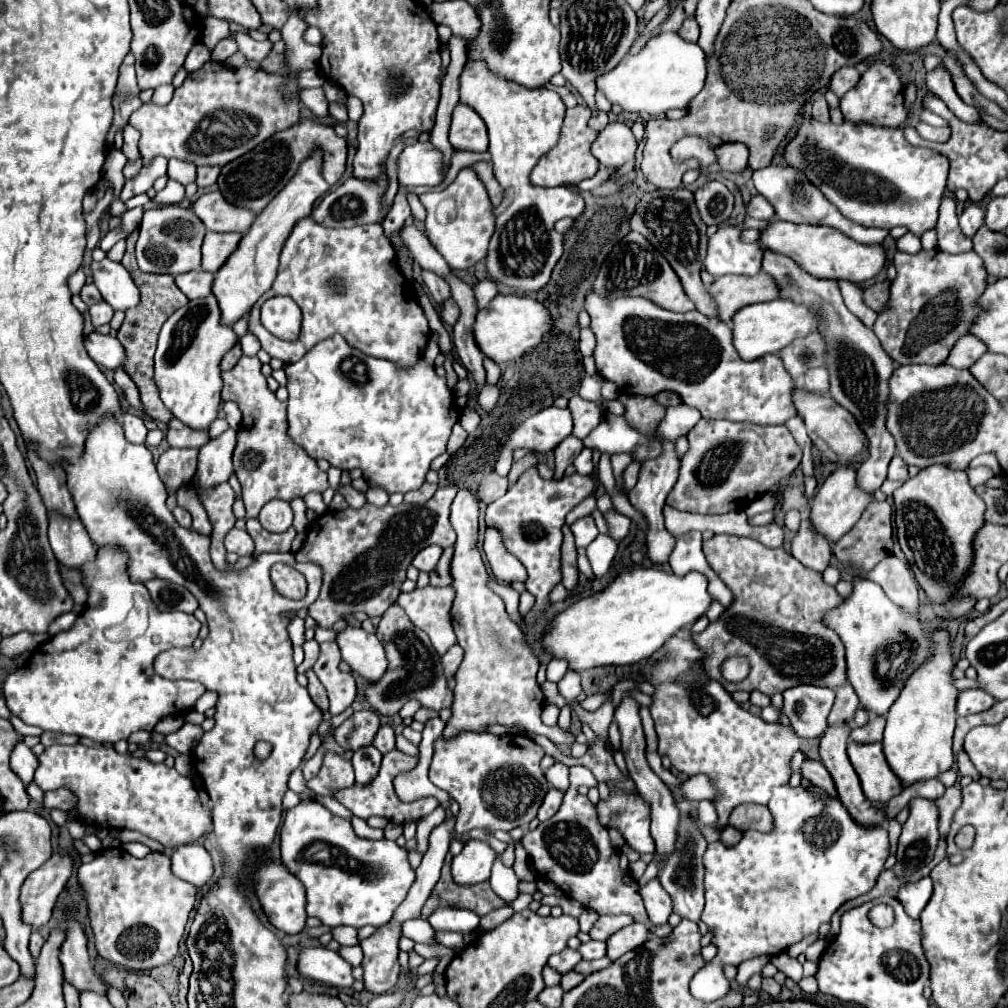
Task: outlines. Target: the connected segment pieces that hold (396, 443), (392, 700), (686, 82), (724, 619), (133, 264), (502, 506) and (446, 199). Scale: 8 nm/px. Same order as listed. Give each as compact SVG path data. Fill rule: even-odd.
M341 335L317 343L297 363L289 363L285 373L291 439L313 459L327 459L339 469L361 469L369 485L379 485L387 489L387 493L419 489L425 483L431 461L445 451L451 427L459 421L459 407L455 405L451 391L447 395L445 379L437 377L425 359L419 359L413 369L399 375L399 369L393 363L357 351Z
M391 605L385 615L381 617L381 623L377 627L377 637L383 641L389 669L381 677L381 681L369 683L365 689L365 701L371 705L373 711L379 711L381 715L395 715L409 699L417 699L423 707L441 711L451 709L453 705L453 691L447 687L447 677L443 673L441 655L433 649L427 633L413 627L409 617L399 605Z
M657 33L649 39L649 43L637 55L625 55L623 61L609 73L597 79L597 89L607 95L611 103L619 103L625 111L631 113L647 113L651 117L663 115L669 109L687 109L689 101L703 89L707 69L705 69L705 53L697 43L689 43L681 39L677 33Z
M713 535L709 541L703 541L703 553L713 571L719 575L721 581L733 591L735 599L725 609L725 613L715 621L709 623L709 627L693 635L693 641L703 651L703 671L709 679L721 683L729 693L733 691L761 691L765 695L783 693L785 689L791 689L793 685L821 685L837 689L847 683L847 665L845 665L845 649L837 633L827 629L823 625L823 613L837 607L843 599L835 591L835 587L827 585L821 577L821 573L813 573L813 569L805 569L791 553L787 553L783 547L769 549L763 543L751 539L751 537L737 537L737 535ZM793 591L793 615L783 615L779 611L779 601ZM733 655L743 655L751 663L751 673L741 683L729 683L721 675L721 663Z
M133 231L127 237L127 251L125 251L125 257L123 257L121 263L131 273L135 285L139 287L141 301L139 301L137 307L125 311L125 321L121 325L121 333L117 333L117 339L125 345L125 351L127 351L125 371L139 385L143 411L149 417L153 417L153 421L167 423L173 415L169 413L169 409L165 409L163 401L159 399L159 389L157 389L157 385L153 381L153 353L155 353L155 347L157 347L157 335L161 331L161 325L169 319L171 313L175 313L179 307L187 305L187 297L179 291L179 287L175 285L175 281L173 281L171 275L151 275L151 273L143 273L137 267L137 261L135 261L135 243L137 243L137 231Z
M531 467L527 469L519 481L515 485L509 487L509 491L493 501L489 507L487 507L487 513L485 513L485 521L489 527L495 527L503 533L503 539L505 539L505 547L525 565L527 569L527 591L531 591L537 599L535 599L535 609L531 609L527 615L525 615L525 621L527 623L535 623L549 607L549 593L553 591L553 587L557 583L561 583L561 543L563 543L563 525L565 525L565 515L575 509L583 499L587 499L591 493L595 491L595 483L593 479L587 475L565 475L563 479L555 481L545 481L539 477L537 473L537 467Z
M463 167L449 187L445 187L443 191L423 193L419 195L419 201L427 209L425 235L445 257L451 271L469 269L477 261L487 257L487 247L495 231L495 217L493 205L487 197L487 189L485 185L481 185L477 173L473 173L473 167Z

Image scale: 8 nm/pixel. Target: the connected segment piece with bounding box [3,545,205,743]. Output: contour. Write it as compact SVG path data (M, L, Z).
M117 545L97 547L95 561L81 565L81 581L87 587L87 609L77 617L71 629L61 631L41 643L21 669L7 675L3 693L13 715L27 725L37 725L43 731L73 733L89 737L97 743L115 743L127 739L133 731L153 731L159 719L179 715L193 709L195 701L205 693L197 681L169 681L153 671L153 661L161 651L171 647L191 647L199 637L201 623L195 615L181 611L159 611L143 583L133 583L127 575L127 553Z

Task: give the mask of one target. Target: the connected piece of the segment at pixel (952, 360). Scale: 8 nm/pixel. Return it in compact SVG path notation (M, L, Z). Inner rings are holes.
M969 333L969 335L961 337L961 339L955 343L955 347L951 349L951 353L949 353L949 357L947 357L945 363L955 365L957 369L965 369L965 367L973 365L973 361L977 361L983 353L987 353L985 343L981 343L979 337L973 337L973 335Z

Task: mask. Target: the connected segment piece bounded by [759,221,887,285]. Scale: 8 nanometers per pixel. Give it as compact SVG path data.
M771 221L767 229L763 229L761 247L783 253L791 257L801 269L813 273L821 279L845 279L851 283L865 283L873 279L885 265L887 253L881 245L861 245L851 237L845 237L841 231L831 227L817 225L797 225L787 221Z

